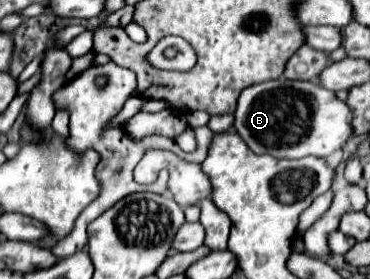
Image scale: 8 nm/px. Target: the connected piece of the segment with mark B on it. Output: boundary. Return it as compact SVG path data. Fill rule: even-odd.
M285 76L243 90L233 126L255 154L269 154L275 158L325 158L343 150L353 136L351 108L347 102L339 100L333 90L319 86L319 82L289 80Z

